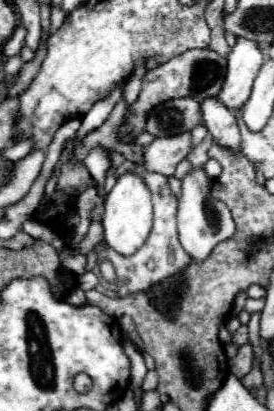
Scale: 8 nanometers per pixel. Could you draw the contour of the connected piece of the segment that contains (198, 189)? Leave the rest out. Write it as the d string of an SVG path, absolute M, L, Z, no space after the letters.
M193 169L191 175L181 179L181 183L183 183L183 193L179 197L179 213L177 213L179 241L193 261L203 263L217 243L221 243L233 235L235 223L233 223L231 213L225 207L225 203L215 201L211 197L211 179L207 177L205 171Z

